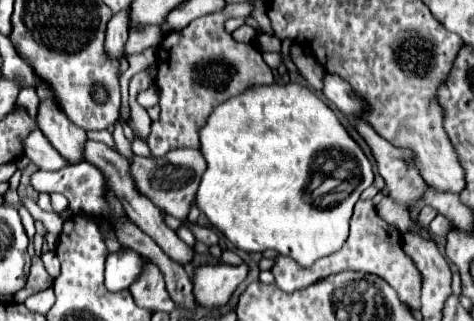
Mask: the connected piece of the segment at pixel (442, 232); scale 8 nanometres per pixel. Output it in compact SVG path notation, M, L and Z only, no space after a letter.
M437 215L429 224L429 231L436 237L446 236L452 229L452 223L445 216Z

